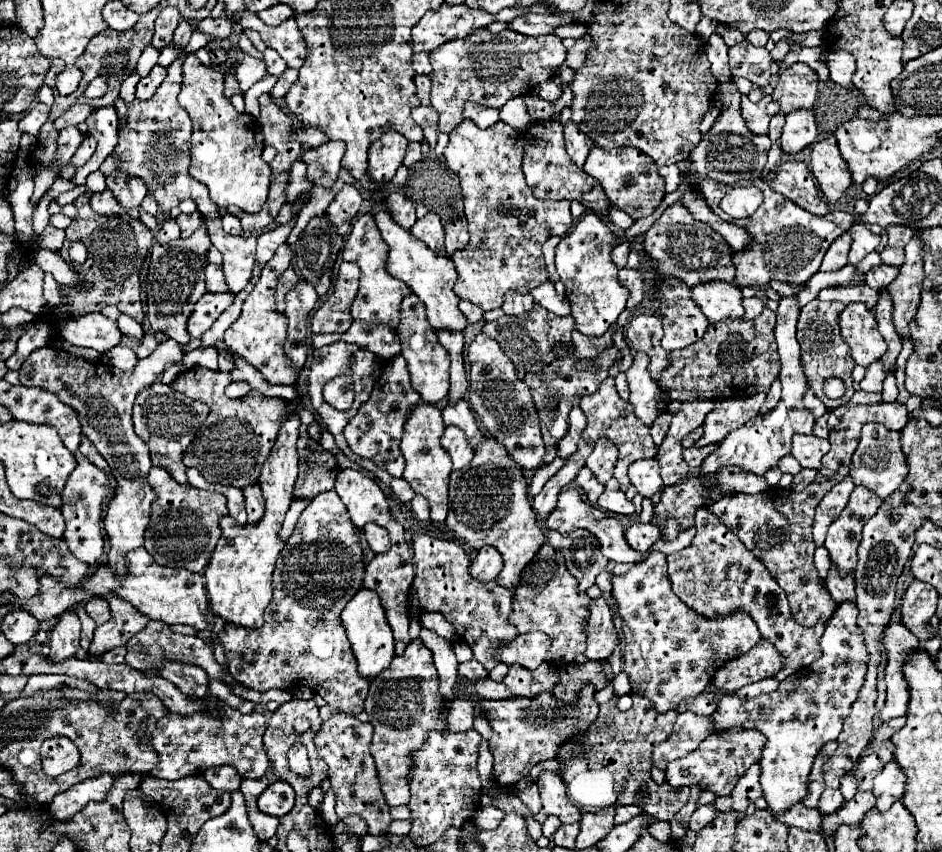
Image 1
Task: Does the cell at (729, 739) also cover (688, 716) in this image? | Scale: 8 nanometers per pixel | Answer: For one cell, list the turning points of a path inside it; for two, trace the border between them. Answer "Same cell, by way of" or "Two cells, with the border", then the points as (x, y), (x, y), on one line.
Two cells, with the border (665, 770), (672, 761), (681, 759), (695, 751), (700, 746), (700, 743), (714, 734), (715, 731)

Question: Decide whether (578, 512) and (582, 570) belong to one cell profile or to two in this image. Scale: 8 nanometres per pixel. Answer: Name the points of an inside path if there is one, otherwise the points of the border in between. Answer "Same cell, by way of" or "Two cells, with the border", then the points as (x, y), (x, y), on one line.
Two cells, with the border (549, 530), (557, 531), (560, 535), (565, 536), (578, 529), (590, 531), (594, 537), (598, 538), (602, 553), (610, 562), (610, 565)

